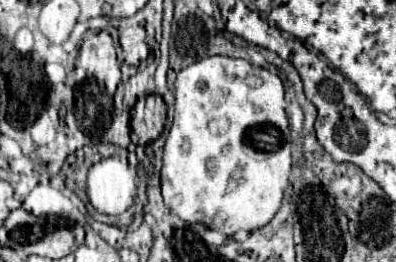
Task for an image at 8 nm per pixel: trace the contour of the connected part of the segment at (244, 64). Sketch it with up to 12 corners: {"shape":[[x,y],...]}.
{"shape":[[206,57],[174,83],[162,197],[264,227],[292,159],[285,88]]}

